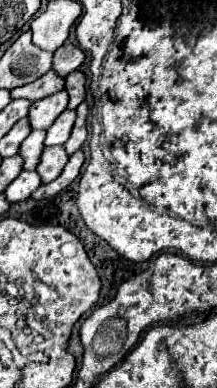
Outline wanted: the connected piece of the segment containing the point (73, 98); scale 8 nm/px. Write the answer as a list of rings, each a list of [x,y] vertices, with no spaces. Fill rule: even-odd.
[[[80,70],[68,74],[66,78],[66,84],[64,84],[64,90],[68,92],[70,100],[68,100],[68,108],[74,110],[82,100],[84,100],[84,94],[86,94],[86,88],[84,88],[84,74]]]

